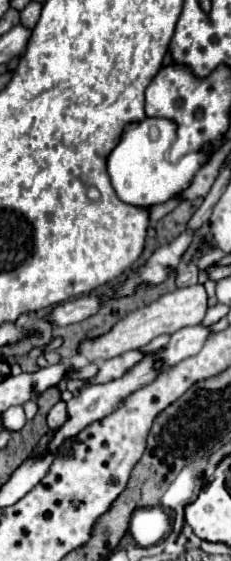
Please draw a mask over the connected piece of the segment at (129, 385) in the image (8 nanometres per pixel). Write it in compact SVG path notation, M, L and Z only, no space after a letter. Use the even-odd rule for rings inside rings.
M151 355L151 357L145 357L139 365L135 365L135 367L133 367L127 375L123 375L121 379L115 379L115 381L111 381L111 383L105 383L105 385L91 385L91 387L87 387L85 391L81 391L77 397L73 397L73 399L67 403L69 421L65 421L63 427L57 429L57 433L55 433L55 437L53 437L53 443L51 443L51 449L55 449L61 441L79 435L79 433L81 433L87 425L91 425L93 421L99 421L99 419L107 417L111 411L115 411L115 409L121 405L121 401L123 401L129 393L133 393L133 391L141 389L143 385L151 383L151 381L157 377L157 373L159 373L159 371L153 369L153 363L155 363L155 357L153 357L153 355Z

